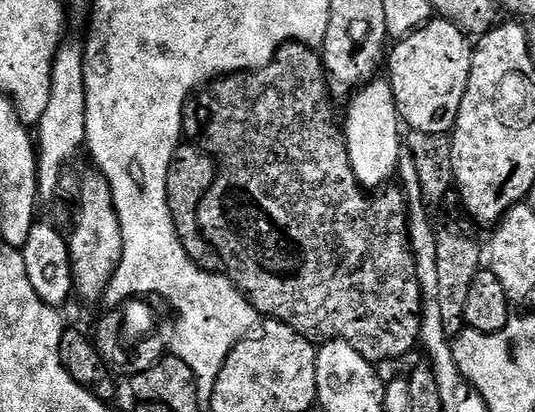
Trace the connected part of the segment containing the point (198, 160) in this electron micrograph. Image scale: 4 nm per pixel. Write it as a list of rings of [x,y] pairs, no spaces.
[[[182,144],[170,160],[170,172],[166,176],[166,188],[163,190],[170,204],[170,216],[174,220],[178,240],[182,244],[186,256],[190,256],[190,260],[195,266],[211,274],[221,273],[224,270],[224,262],[200,231],[198,208],[215,179],[216,163],[212,161],[209,154],[195,144]]]

